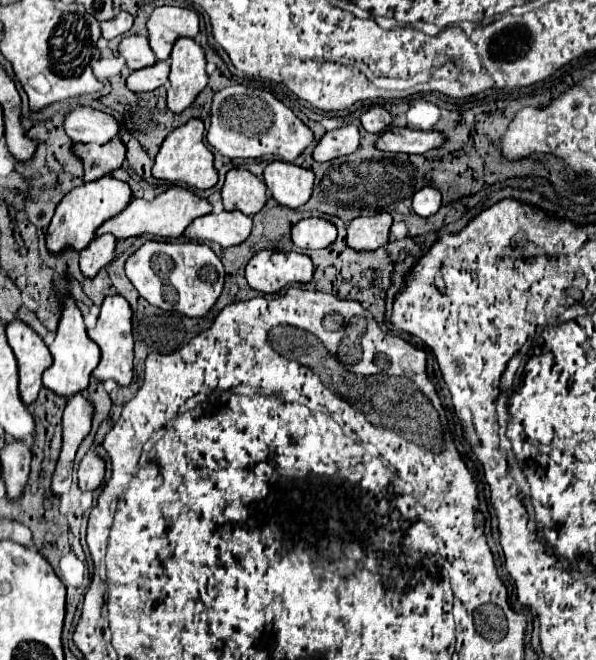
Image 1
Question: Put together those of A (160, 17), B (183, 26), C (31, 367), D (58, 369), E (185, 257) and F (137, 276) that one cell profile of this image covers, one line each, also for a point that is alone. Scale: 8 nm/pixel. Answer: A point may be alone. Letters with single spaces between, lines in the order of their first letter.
A B
C
D
E F

